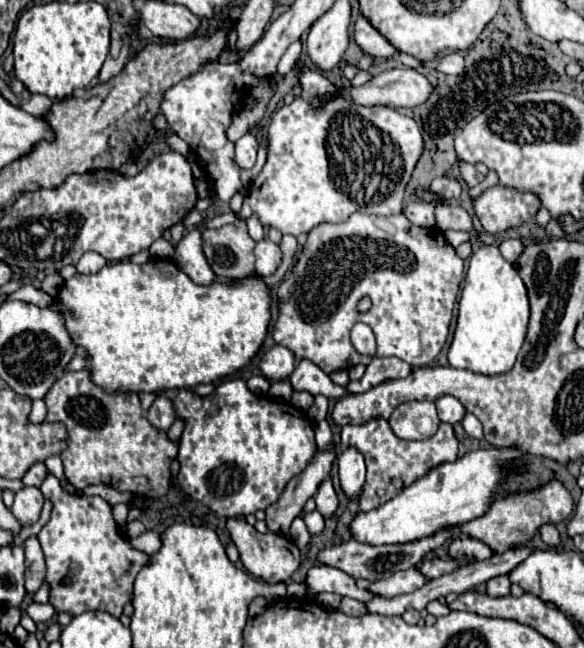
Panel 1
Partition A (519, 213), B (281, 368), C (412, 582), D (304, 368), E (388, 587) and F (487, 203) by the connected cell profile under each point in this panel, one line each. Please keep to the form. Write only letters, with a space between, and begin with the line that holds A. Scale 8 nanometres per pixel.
A F
B
C E
D

